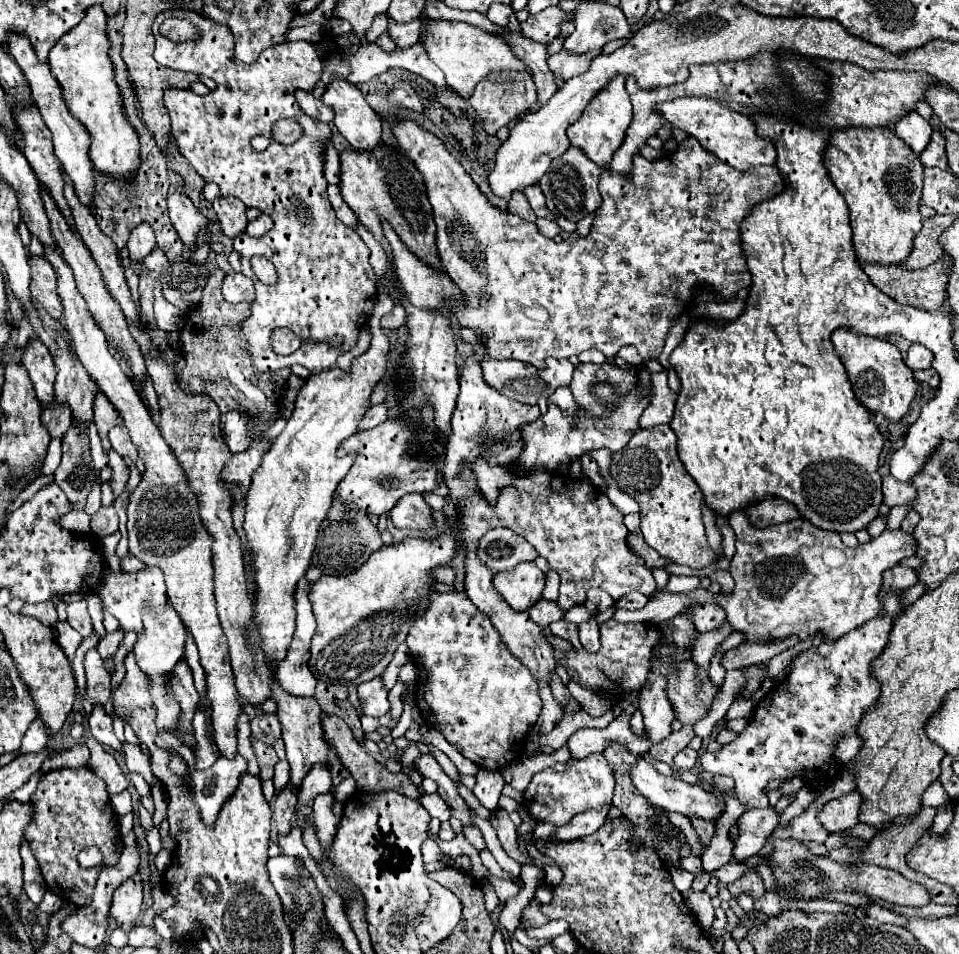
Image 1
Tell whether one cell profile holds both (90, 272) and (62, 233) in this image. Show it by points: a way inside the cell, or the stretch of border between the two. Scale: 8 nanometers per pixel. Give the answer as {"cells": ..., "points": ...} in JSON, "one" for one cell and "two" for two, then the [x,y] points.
{"cells":"one","points":[[79,251]]}

